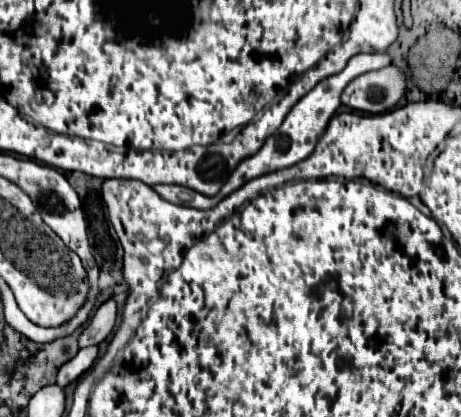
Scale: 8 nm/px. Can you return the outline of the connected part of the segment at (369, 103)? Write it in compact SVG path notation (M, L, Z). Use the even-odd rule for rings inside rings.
M396 65L356 77L342 93L342 103L364 113L384 113L406 93L406 75Z

